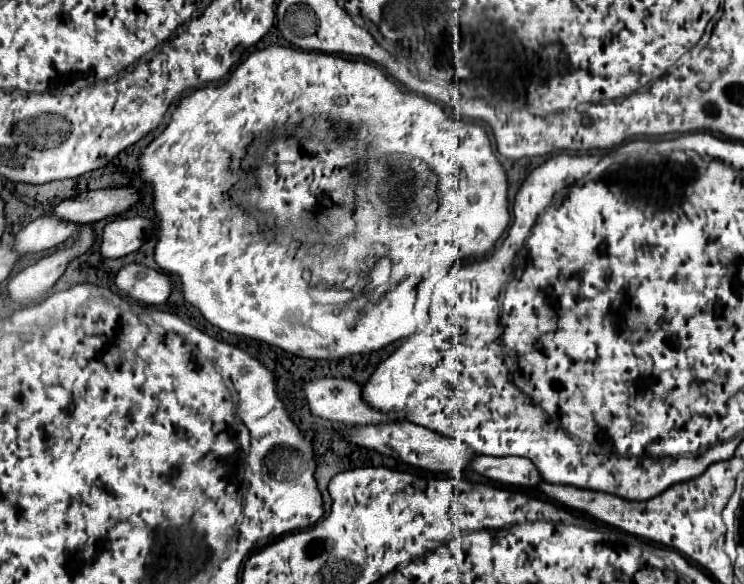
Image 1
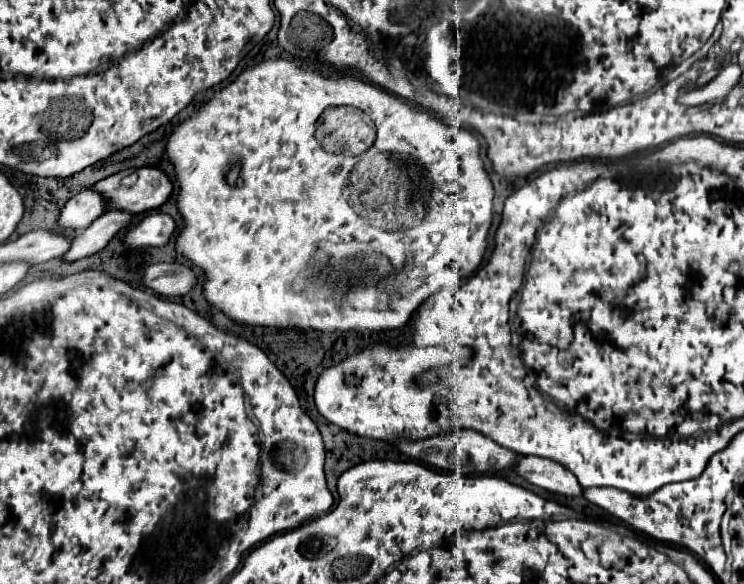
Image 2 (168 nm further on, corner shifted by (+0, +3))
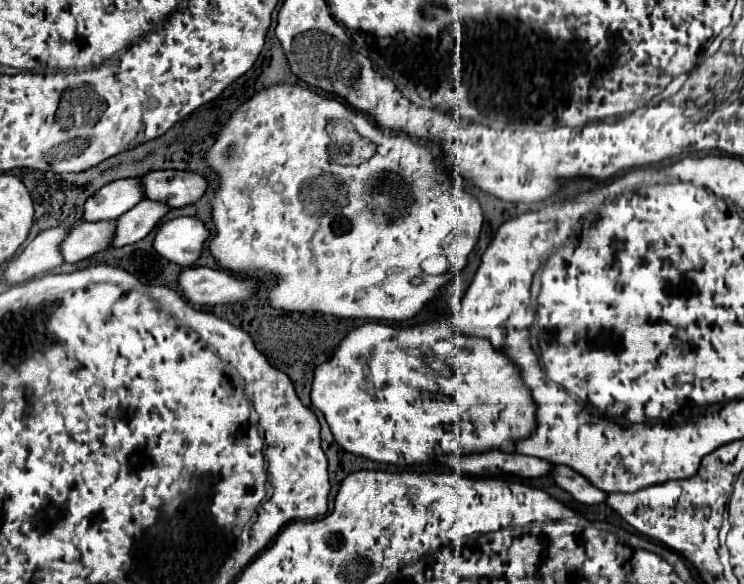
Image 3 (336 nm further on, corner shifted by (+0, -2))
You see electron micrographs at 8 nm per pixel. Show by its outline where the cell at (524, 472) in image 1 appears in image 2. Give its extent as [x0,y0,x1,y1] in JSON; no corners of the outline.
[514,455,584,497]

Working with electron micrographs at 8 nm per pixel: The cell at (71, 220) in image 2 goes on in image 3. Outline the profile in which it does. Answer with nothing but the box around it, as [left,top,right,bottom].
[82,178,142,222]

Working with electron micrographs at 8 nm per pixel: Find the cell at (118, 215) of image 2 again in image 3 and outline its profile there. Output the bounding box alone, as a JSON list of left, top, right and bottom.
[110,200,170,246]

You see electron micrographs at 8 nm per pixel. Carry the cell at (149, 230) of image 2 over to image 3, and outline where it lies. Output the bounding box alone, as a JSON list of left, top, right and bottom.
[154,218,208,266]

